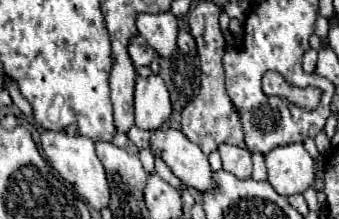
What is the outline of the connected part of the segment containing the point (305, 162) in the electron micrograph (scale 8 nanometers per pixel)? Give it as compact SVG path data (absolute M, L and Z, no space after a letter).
M302 143L274 147L264 155L268 183L282 195L304 193L314 185L314 161Z

